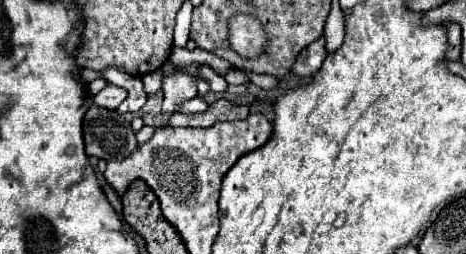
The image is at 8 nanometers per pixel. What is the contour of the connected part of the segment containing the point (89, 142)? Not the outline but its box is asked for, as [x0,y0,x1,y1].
[83,102,137,160]

